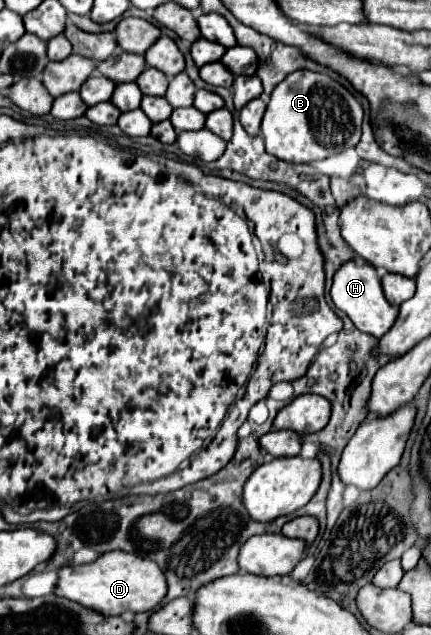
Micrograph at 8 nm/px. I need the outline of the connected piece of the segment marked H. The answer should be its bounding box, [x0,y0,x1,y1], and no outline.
[330,261,398,339]

